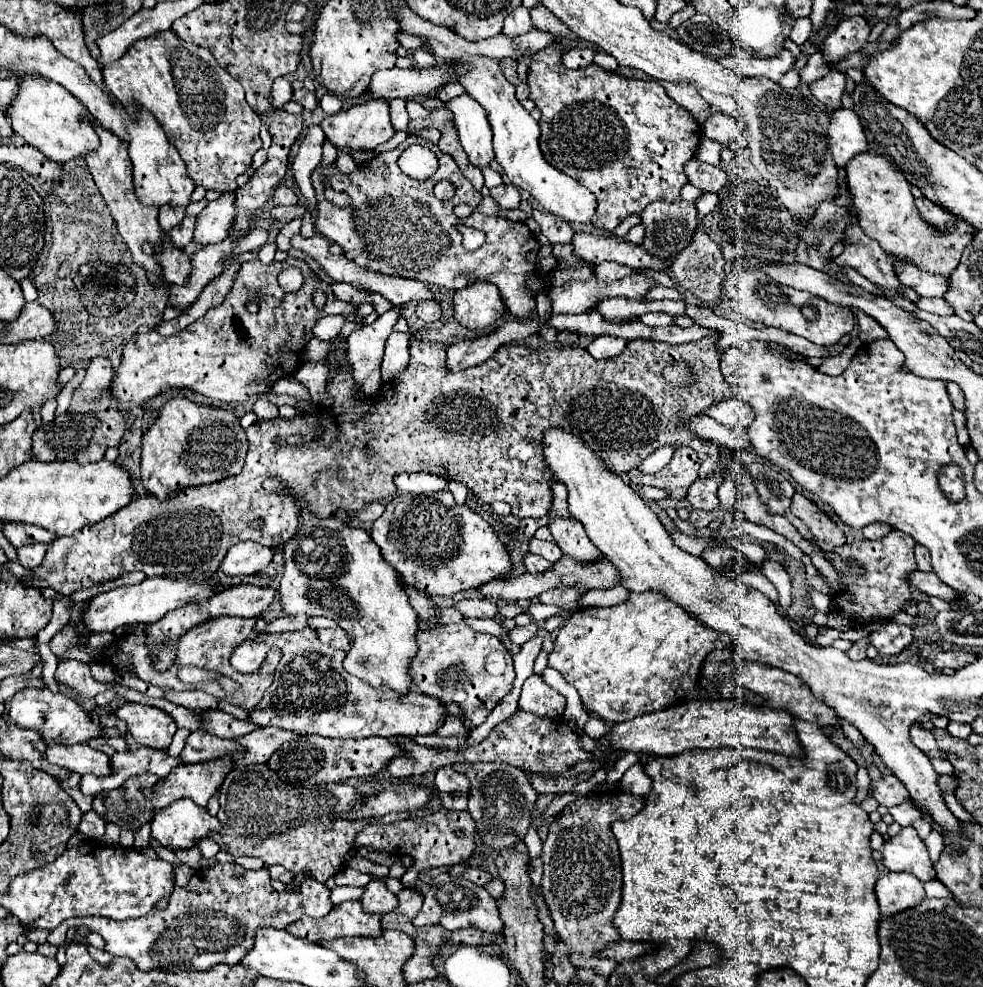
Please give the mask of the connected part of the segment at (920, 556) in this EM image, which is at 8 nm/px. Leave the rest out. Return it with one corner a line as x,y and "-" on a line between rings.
916,545
916,547
914,547
914,555
916,555
916,563
918,563
918,569
920,569
920,571
930,571
930,569
932,569
932,565
930,565
930,555
928,555
926,547

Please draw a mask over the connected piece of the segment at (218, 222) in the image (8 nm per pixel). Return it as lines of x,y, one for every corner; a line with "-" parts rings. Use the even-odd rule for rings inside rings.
224,193
220,199
210,201
196,219
194,243
210,245
226,239
234,219
234,193

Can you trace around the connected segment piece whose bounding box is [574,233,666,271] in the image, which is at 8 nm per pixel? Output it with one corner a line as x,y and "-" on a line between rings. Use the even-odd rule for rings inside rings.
576,233
574,235
574,251
588,263
602,263
602,261
616,261
620,265
628,265
634,269
650,267
656,271
664,271
666,265
660,259
654,259
642,251
642,245
632,245
624,237
606,235
592,235
592,233

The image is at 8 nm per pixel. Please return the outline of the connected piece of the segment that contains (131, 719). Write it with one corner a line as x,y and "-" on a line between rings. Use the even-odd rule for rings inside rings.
126,703
118,707
116,717
128,723
128,731
136,743
152,749
168,749
178,729
176,721
166,711
142,703

